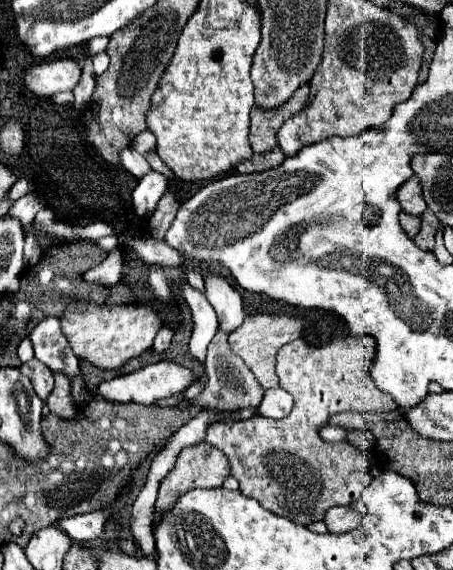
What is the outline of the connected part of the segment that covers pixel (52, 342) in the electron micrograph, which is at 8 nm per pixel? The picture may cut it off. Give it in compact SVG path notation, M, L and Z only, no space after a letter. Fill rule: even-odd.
M44 317L32 329L32 333L28 337L30 337L32 345L34 345L36 359L42 361L52 371L66 373L68 379L74 377L72 397L76 399L76 403L86 403L90 399L90 393L84 389L84 381L82 381L78 359L72 353L72 347L66 341L64 333L60 331L58 319L56 317Z

